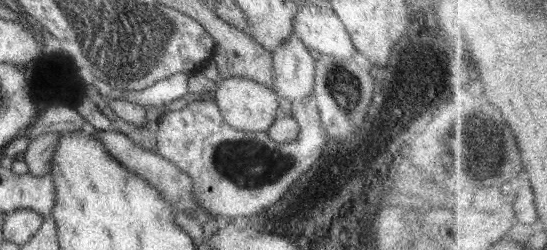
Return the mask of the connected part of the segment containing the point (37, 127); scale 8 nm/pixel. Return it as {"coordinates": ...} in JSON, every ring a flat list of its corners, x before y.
{"coordinates":[[56,105,46,109,38,119,35,119,22,134,30,142,35,137,47,131,56,131,65,134,71,131,85,131,90,133,92,126,76,113,72,107]]}

